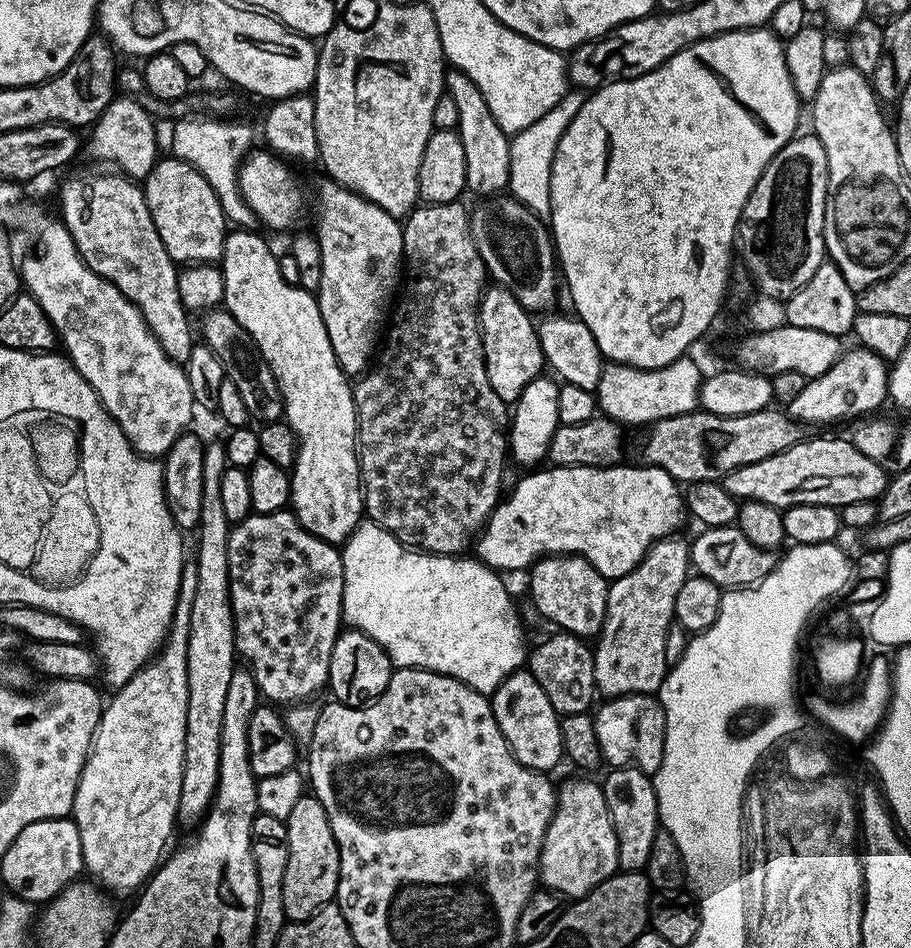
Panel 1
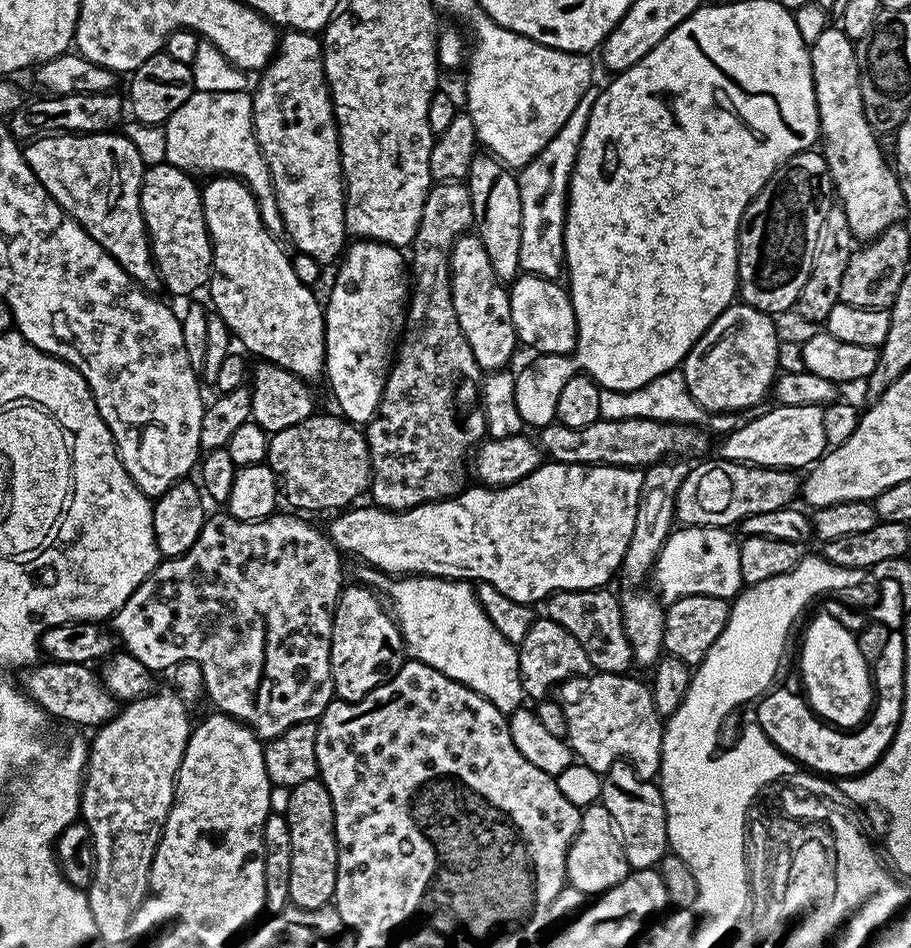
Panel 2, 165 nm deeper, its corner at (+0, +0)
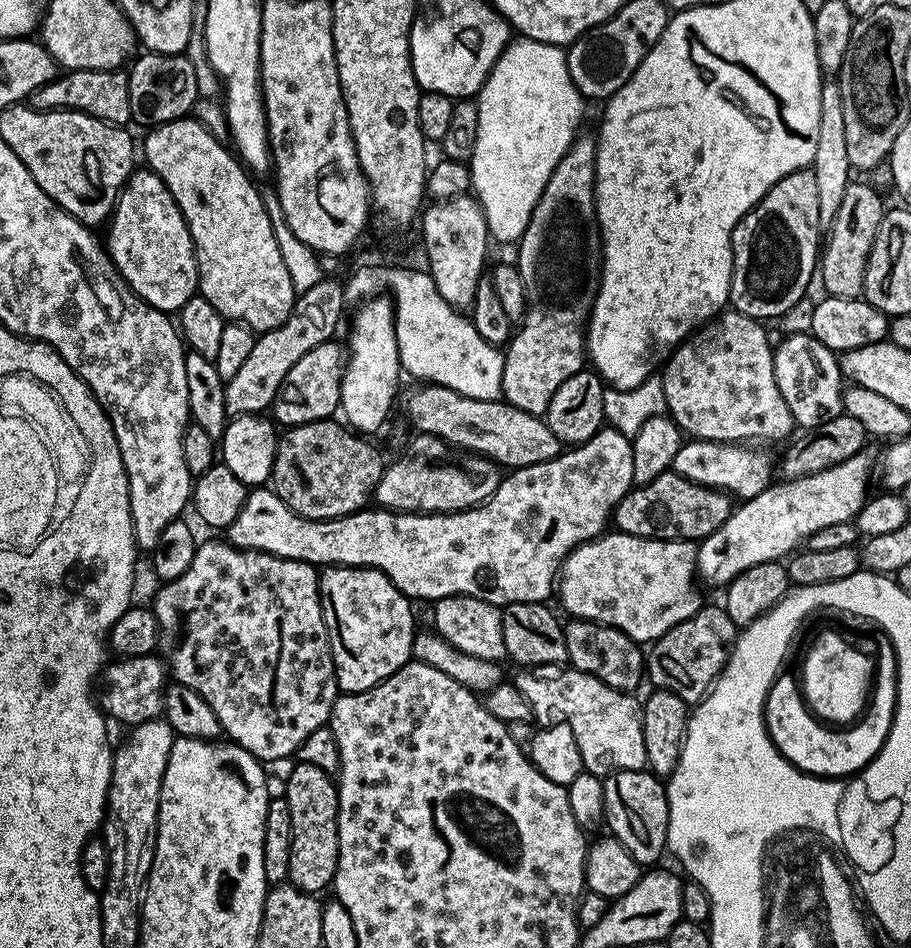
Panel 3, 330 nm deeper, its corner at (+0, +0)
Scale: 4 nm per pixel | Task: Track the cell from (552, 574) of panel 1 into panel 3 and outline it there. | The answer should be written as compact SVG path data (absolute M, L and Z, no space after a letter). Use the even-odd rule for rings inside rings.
M569 619L563 625L566 638L567 663L575 671L585 672L598 682L606 682L606 686L614 686L614 690L635 693L636 687L646 680L646 652L622 630L609 624L599 624L593 620Z

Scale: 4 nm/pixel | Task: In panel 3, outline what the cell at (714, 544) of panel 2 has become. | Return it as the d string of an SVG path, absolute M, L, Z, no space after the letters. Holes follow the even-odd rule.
M619 530L609 531L607 534L598 536L595 540L590 540L586 544L579 544L579 546L564 559L558 577L558 596L560 592L560 604L569 612L567 614L569 617L578 620L593 620L599 624L609 624L618 630L622 630L622 634L626 634L630 639L635 640L637 644L641 646L651 645L658 638L662 638L662 634L666 634L671 628L678 626L678 622L682 622L686 618L693 616L702 606L700 592L696 589L696 584L698 585L696 549L697 545L691 540L647 540L646 538L631 536Z

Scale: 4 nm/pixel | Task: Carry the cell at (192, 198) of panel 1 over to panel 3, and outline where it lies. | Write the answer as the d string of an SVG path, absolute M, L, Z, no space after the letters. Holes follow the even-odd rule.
M140 166L128 175L128 181L124 183L120 197L116 199L116 206L112 209L107 228L106 251L112 258L112 265L138 298L145 300L152 308L176 314L182 306L186 306L186 302L190 302L192 296L197 295L200 271L196 261L196 247L186 226L186 218L182 218L182 210L178 210L174 194L166 190L166 182L162 182L162 178L158 178L158 174L154 174L151 168Z

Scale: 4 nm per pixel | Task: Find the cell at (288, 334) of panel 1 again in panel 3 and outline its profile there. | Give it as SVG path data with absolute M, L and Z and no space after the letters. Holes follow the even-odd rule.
M195 118L171 120L165 124L157 124L149 132L152 133L144 140L143 163L151 168L154 174L158 174L158 178L162 178L162 182L166 182L166 190L170 190L170 194L174 194L174 202L178 202L178 210L182 210L182 218L186 218L186 226L190 230L192 241L196 247L196 261L200 271L199 295L204 296L206 302L210 302L210 306L214 306L214 310L222 313L225 321L245 324L246 327L257 334L269 332L278 326L282 326L282 322L286 322L286 318L290 318L292 307L296 305L298 293L294 290L294 282L290 282L290 270L286 270L286 262L282 262L282 250L278 250L278 242L274 238L274 226L264 209L264 198L261 189L258 190L252 185L251 178L253 179L253 177L246 171L245 165L231 151L228 153L220 145L223 143L218 137L206 125L201 124Z

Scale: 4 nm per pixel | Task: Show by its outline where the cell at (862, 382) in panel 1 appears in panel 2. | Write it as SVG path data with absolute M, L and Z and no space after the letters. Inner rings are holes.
M819 404L814 406L772 406L769 412L756 416L753 420L745 419L740 427L727 433L720 440L721 460L736 460L740 464L753 464L763 468L782 468L785 470L804 470L816 463L826 451L824 442L824 408Z

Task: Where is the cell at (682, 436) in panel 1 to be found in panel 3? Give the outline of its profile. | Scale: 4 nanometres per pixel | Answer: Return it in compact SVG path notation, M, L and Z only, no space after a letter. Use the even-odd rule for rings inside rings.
M435 383L420 386L405 402L408 420L417 433L425 432L445 440L449 446L464 452L488 456L505 469L525 468L538 462L555 460L562 451L560 439L550 430L547 419L518 410L503 399L483 401L464 397L460 393Z

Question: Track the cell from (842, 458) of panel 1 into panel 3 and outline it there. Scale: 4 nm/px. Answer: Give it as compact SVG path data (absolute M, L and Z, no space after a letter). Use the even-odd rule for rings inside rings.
M674 471L658 474L648 484L633 487L618 502L614 513L614 524L619 531L646 538L647 540L705 540L722 522L730 518L734 500L727 492L718 488L707 488L698 482L690 482Z

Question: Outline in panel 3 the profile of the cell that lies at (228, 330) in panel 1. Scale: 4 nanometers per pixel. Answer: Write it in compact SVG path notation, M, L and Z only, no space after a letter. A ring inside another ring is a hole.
M330 339L322 346L314 346L310 354L305 354L304 357L298 358L298 362L294 362L270 409L277 425L305 424L315 420L327 420L337 415L346 367L346 352L336 343L335 339Z

